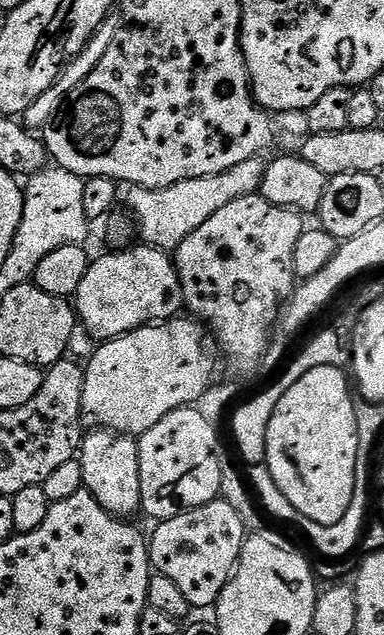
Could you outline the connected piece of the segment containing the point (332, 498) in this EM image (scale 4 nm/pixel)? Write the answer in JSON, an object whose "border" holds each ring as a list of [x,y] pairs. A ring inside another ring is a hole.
{"border":[[[322,362],[317,368],[307,370],[299,382],[283,394],[267,428],[264,467],[268,468],[271,478],[275,478],[275,486],[279,486],[283,498],[287,498],[301,516],[323,526],[339,522],[355,494],[358,405],[354,393],[349,393],[349,386],[351,390],[350,377],[345,377],[343,369]]]}

